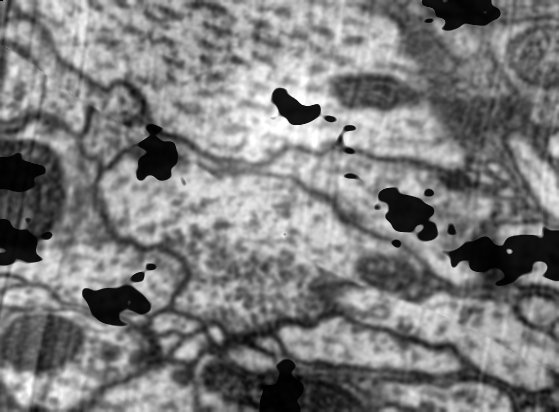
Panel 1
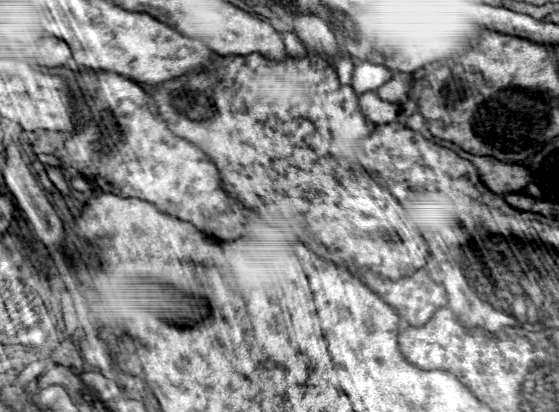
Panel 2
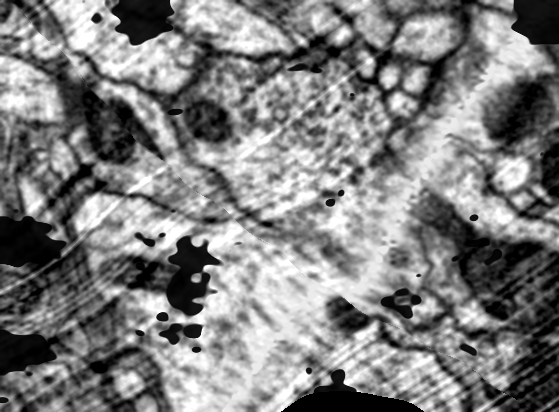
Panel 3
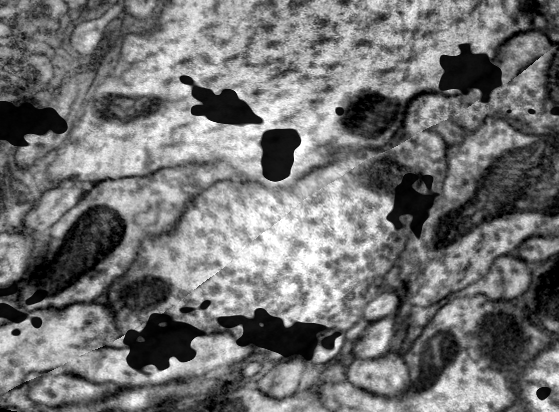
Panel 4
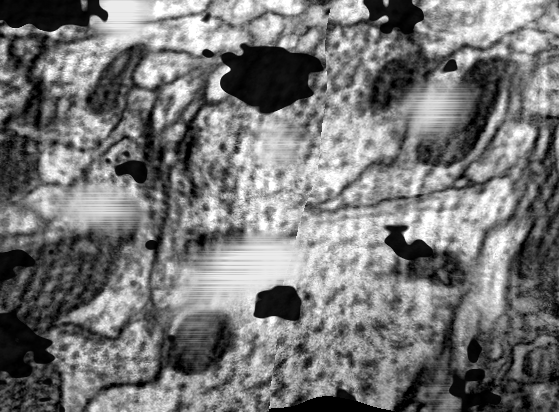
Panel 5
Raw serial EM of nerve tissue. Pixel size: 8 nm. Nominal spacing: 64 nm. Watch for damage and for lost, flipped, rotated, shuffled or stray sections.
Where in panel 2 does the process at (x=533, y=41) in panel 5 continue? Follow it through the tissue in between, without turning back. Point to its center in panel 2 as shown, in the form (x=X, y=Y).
(x=51, y=53)

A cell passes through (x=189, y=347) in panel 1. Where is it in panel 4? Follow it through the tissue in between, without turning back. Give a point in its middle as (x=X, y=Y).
(x=354, y=333)

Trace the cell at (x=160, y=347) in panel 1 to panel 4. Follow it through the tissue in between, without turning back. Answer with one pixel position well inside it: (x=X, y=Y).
(x=377, y=338)

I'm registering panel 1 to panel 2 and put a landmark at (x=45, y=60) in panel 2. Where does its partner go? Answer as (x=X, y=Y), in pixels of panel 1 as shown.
(x=547, y=301)

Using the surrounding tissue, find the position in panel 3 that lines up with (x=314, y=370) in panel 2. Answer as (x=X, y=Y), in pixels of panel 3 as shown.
(x=304, y=352)

